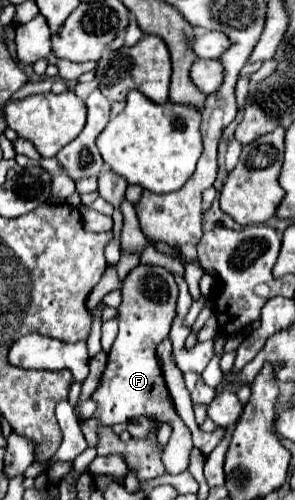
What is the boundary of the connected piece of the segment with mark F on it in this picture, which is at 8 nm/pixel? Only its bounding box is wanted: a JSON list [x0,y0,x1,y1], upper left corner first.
[81,265,193,473]

